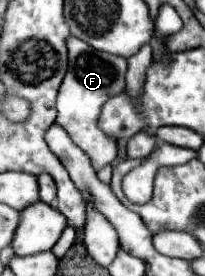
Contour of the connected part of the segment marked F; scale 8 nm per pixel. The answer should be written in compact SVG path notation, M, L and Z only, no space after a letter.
M75 36L67 40L67 48L69 48L69 70L59 88L55 124L59 124L69 134L69 138L91 158L93 168L101 170L103 166L111 164L117 158L117 140L101 132L101 128L97 126L97 120L99 120L103 104L109 98L125 92L127 60L121 56L95 52L85 42L77 40Z

